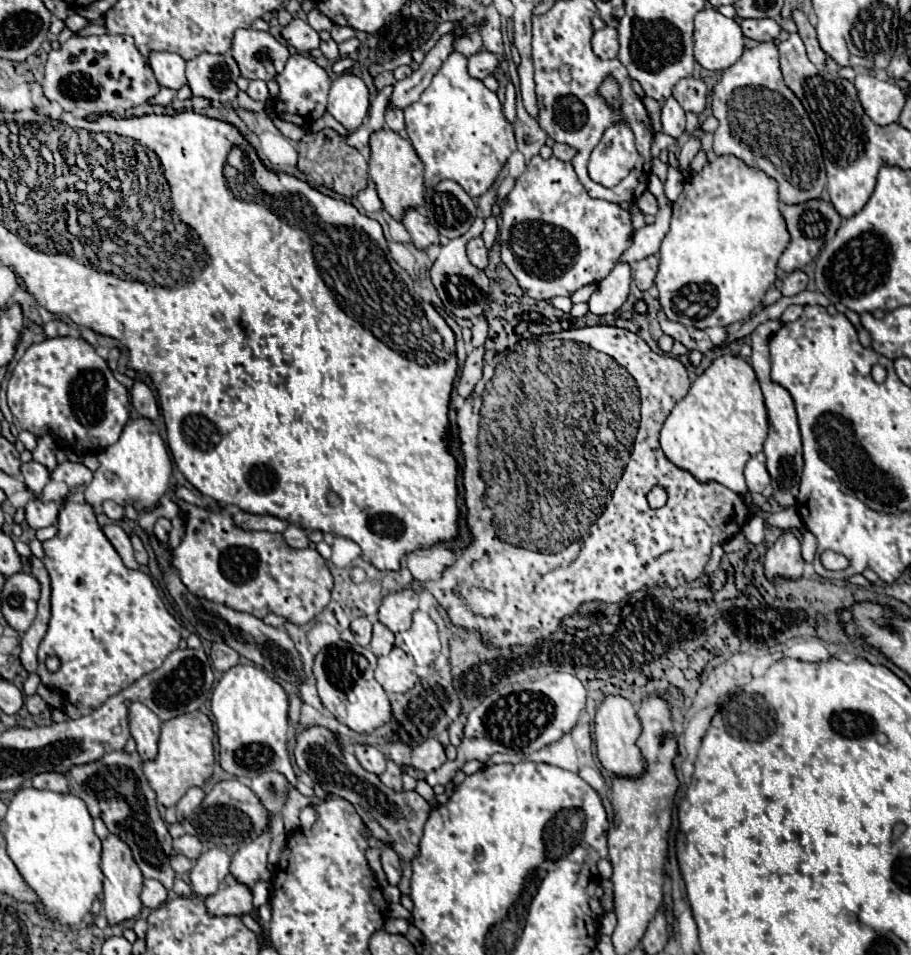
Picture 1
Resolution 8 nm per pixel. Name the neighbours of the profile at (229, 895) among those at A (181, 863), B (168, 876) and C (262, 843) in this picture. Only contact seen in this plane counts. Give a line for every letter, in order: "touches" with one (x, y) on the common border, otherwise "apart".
A: apart
B: apart
C: touches (240, 881)

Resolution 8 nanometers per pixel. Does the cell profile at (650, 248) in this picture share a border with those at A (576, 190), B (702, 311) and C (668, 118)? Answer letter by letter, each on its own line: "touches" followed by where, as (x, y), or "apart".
A: touches (629, 247)
B: touches (668, 230)
C: apart

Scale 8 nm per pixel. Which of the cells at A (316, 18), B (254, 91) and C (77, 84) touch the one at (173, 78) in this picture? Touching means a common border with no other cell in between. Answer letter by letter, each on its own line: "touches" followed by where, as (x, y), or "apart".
A: apart
B: apart
C: touches (153, 72)

